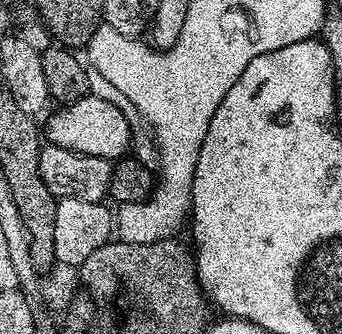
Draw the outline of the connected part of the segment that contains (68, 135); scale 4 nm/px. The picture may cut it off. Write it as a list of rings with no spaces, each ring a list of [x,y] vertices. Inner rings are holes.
[[[94,94],[81,95],[74,102],[65,103],[54,112],[55,110],[47,117],[49,120],[46,126],[44,125],[44,136],[49,144],[113,162],[126,156],[131,149],[130,122],[127,116],[106,98]]]

